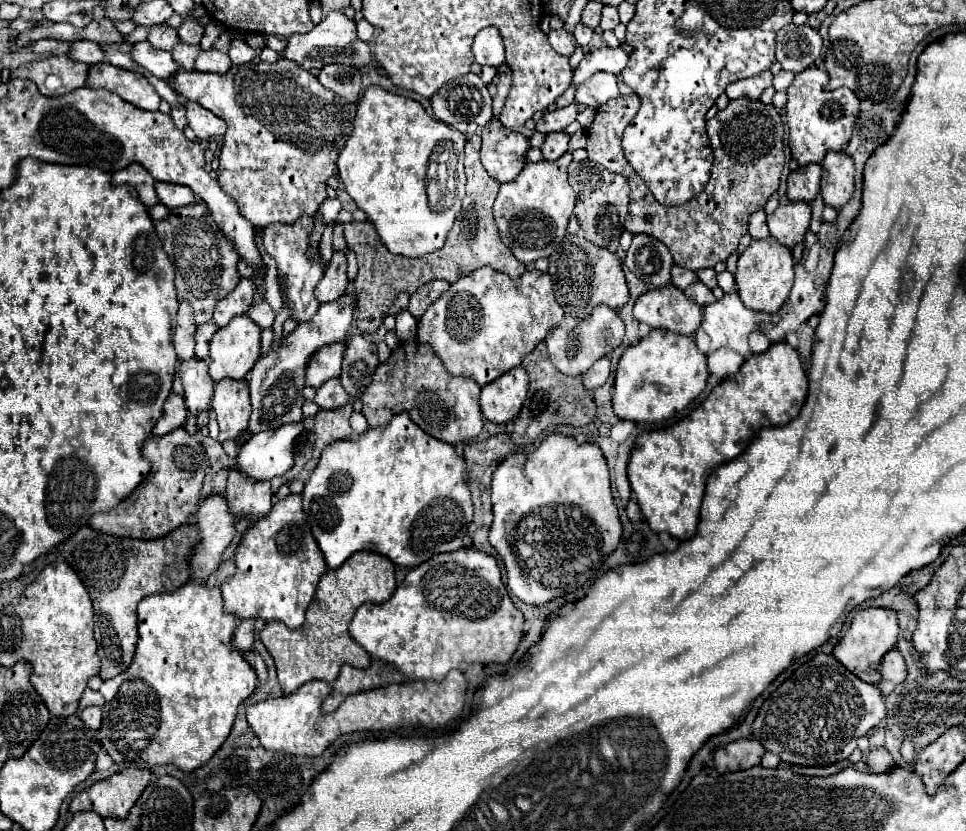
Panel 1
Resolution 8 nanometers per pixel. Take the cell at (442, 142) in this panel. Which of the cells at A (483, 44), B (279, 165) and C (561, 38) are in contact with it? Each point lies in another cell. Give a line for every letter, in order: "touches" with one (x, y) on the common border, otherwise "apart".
A: apart
B: touches (345, 140)
C: apart

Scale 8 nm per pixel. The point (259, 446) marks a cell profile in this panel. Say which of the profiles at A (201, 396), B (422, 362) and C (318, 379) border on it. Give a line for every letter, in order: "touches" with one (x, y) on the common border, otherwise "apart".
A: apart
B: apart
C: apart

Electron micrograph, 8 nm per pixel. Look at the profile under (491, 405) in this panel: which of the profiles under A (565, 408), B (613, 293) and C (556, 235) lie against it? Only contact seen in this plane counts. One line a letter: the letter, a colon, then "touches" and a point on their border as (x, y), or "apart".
A: touches (527, 391)
B: apart
C: apart

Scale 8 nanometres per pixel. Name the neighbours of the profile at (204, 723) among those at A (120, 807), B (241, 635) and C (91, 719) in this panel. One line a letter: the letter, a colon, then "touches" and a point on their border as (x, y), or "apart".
A: touches (137, 767)
B: touches (232, 637)
C: touches (101, 718)

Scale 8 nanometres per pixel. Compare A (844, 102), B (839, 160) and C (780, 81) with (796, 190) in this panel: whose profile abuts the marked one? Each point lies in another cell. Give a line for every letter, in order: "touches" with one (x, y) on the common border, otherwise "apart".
A: touches (810, 163)
B: touches (820, 178)
C: apart

